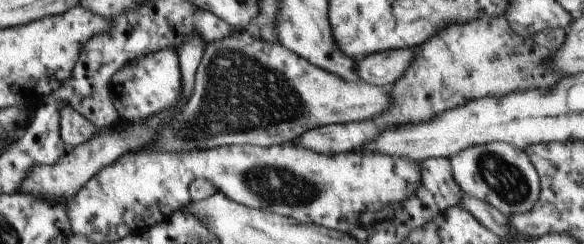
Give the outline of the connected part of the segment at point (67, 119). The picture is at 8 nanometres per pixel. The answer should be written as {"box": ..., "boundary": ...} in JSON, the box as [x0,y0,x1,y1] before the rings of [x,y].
{"box":[58,105,100,148],"boundary":[[[68,105],[58,109],[60,113],[59,133],[62,143],[66,148],[74,148],[88,139],[92,139],[96,133],[100,133],[100,128],[88,123],[84,117],[72,111]]]}

